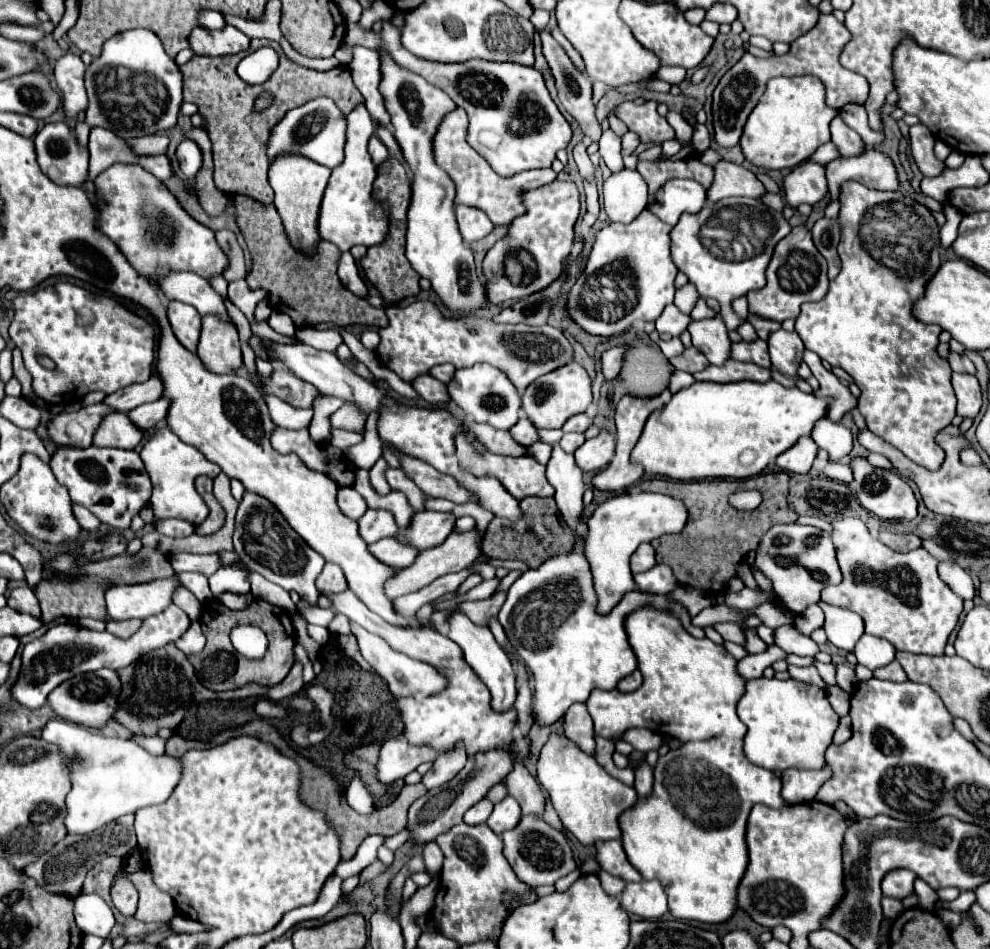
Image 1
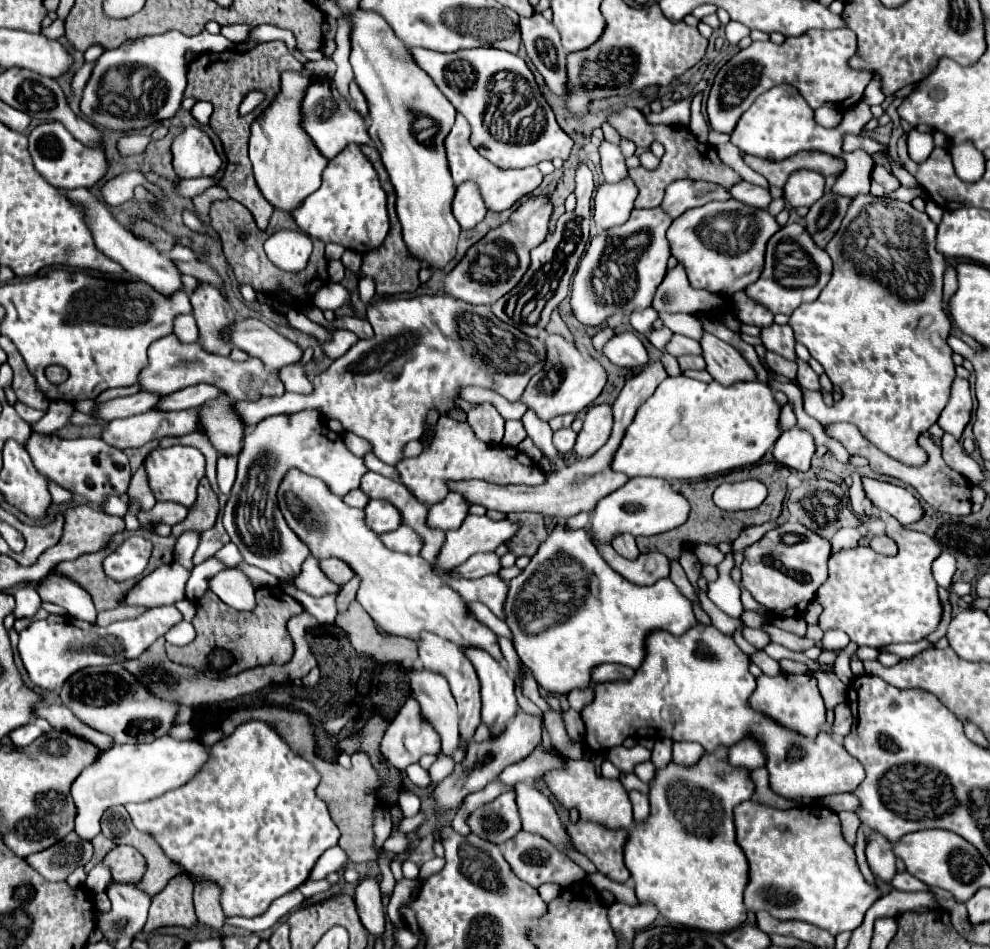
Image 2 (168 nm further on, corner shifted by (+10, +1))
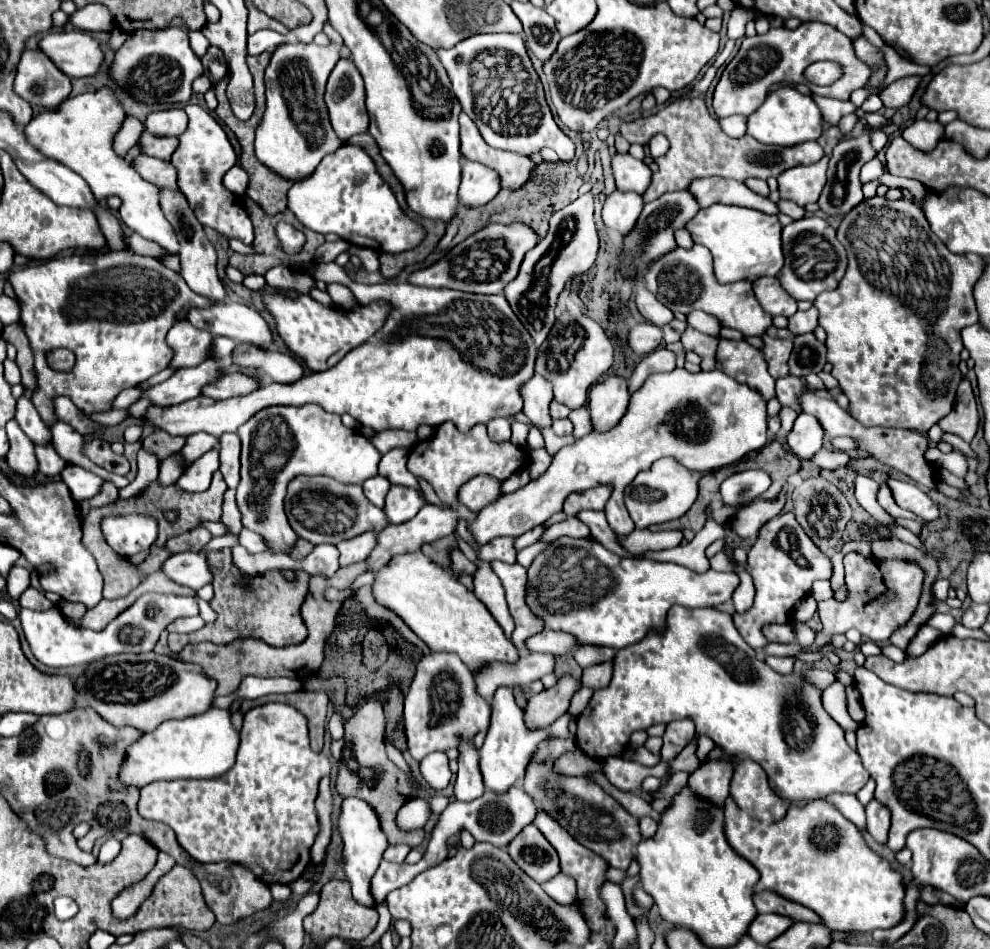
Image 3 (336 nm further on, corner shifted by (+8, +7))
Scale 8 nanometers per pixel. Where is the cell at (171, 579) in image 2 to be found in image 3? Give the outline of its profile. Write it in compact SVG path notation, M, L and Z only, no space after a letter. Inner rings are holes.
M194 551L174 553L168 557L168 561L164 561L162 569L176 583L188 585L192 589L200 589L206 583L212 583L214 579L206 553L194 553Z

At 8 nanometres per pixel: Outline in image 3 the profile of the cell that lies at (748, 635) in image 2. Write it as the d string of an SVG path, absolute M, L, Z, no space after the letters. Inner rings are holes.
M788 623L786 625L766 625L764 635L768 641L774 641L774 643L794 643L796 641L794 627Z

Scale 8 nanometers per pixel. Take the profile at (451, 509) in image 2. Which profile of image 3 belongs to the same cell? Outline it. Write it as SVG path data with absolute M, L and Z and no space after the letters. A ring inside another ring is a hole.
M476 475L466 485L460 487L458 501L472 511L480 511L488 503L494 503L502 495L502 483L492 479L492 475Z

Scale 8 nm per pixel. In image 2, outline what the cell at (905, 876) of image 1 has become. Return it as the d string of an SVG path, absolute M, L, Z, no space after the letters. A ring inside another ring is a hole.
M870 833L870 843L866 847L866 857L872 873L880 879L890 883L896 875L896 857L890 851L890 841L880 833Z

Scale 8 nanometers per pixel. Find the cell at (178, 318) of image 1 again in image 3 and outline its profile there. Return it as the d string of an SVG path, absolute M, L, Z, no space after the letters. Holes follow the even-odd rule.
M214 303L210 307L192 307L188 321L198 329L208 329L212 335L230 337L236 343L254 343L258 347L272 345L272 333L266 321L248 305Z

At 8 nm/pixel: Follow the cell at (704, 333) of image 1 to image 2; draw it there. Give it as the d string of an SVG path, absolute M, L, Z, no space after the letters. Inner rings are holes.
M704 333L700 339L702 357L706 361L706 371L722 385L732 385L736 381L754 381L754 369L742 359L742 355L730 347L728 343L720 341L718 337Z

